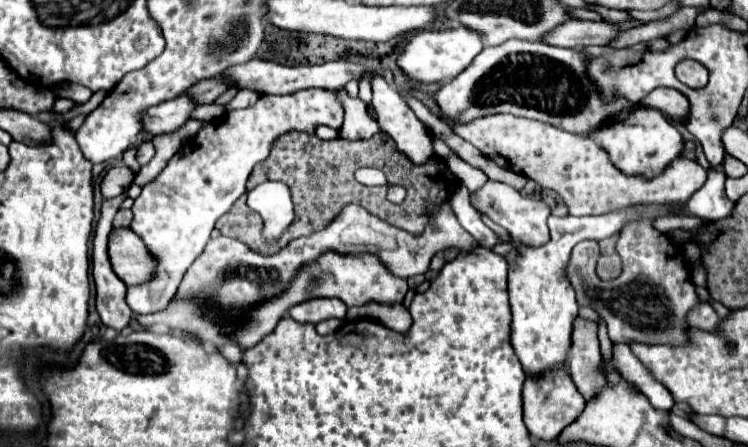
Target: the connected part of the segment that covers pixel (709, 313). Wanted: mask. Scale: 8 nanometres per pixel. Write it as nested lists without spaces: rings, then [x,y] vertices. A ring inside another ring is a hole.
[[[697,303],[689,313],[687,313],[687,323],[689,327],[701,327],[707,331],[713,331],[715,325],[719,323],[717,313],[709,303]]]

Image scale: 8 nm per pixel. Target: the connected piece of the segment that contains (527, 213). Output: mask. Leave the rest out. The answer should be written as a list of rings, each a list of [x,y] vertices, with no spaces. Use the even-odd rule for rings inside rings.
[[[487,181],[477,193],[471,193],[471,203],[473,203],[473,207],[477,207],[477,211],[485,213],[491,221],[505,227],[511,233],[511,237],[523,245],[537,247],[537,245],[545,245],[549,241],[547,217],[551,215],[551,209],[547,207],[547,203],[543,199],[523,197],[517,189],[513,189],[501,181]]]

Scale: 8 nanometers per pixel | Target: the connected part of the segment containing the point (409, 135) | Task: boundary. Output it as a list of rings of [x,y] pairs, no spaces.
[[[373,77],[373,107],[377,111],[377,123],[379,127],[393,137],[397,147],[413,159],[413,163],[423,163],[433,155],[433,143],[425,131],[425,125],[415,117],[415,113],[405,105],[401,95],[393,85],[389,85],[383,77]]]

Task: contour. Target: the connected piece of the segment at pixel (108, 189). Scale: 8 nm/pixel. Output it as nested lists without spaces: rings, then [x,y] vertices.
[[[115,165],[105,173],[101,181],[101,193],[105,199],[111,199],[121,195],[123,189],[129,187],[131,183],[133,183],[133,173],[125,165]]]

